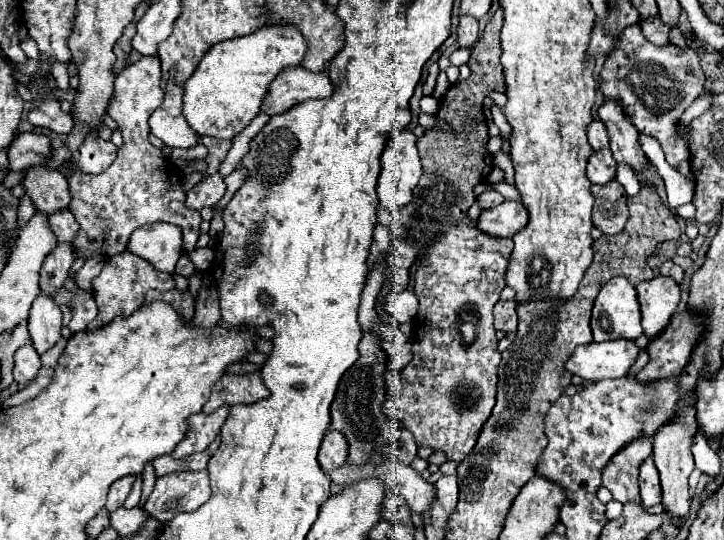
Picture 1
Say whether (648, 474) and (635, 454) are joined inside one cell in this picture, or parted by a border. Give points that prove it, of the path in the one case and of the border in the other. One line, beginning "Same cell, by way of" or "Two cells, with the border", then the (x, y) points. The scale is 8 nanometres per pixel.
Two cells, with the border (640, 503), (640, 490), (638, 481), (639, 468), (641, 467), (641, 464), (646, 459), (648, 459), (648, 457), (652, 456)

